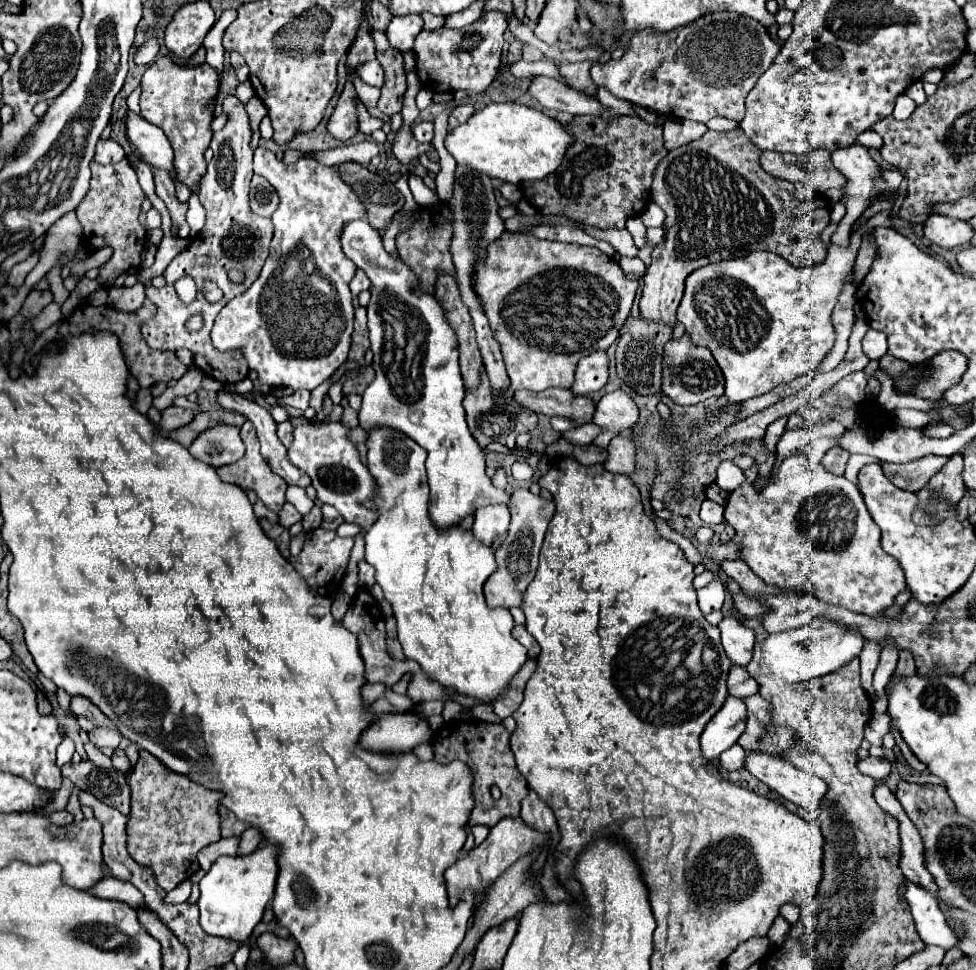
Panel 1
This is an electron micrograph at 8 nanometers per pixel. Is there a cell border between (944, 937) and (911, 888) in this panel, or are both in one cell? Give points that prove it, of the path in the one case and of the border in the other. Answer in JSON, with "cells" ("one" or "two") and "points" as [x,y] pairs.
{"cells":"one","points":[[936,934]]}

